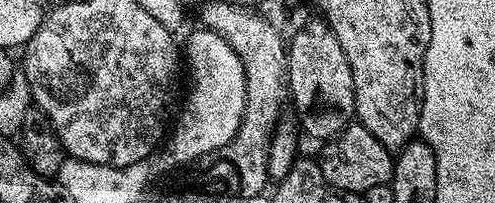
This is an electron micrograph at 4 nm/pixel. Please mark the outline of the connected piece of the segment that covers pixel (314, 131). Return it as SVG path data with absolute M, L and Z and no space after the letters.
M315 17L304 23L288 43L288 85L292 102L302 111L301 128L312 137L327 141L336 138L353 120L356 110L356 90L353 70L346 53L332 32L331 25L323 18Z

